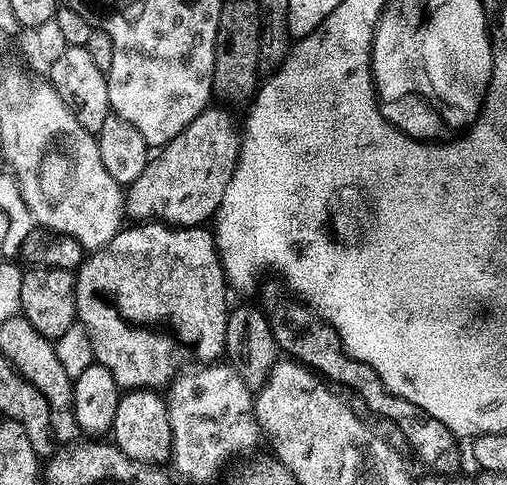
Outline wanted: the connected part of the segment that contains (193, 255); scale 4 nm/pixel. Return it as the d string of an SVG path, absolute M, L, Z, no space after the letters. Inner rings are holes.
M143 221L131 226L135 227L124 226L107 246L84 258L75 276L77 319L87 326L95 362L113 373L113 381L117 381L119 388L159 389L176 370L175 359L171 356L175 343L171 339L191 347L199 361L215 361L224 354L229 280L223 273L214 234L206 226L177 227L162 221Z

